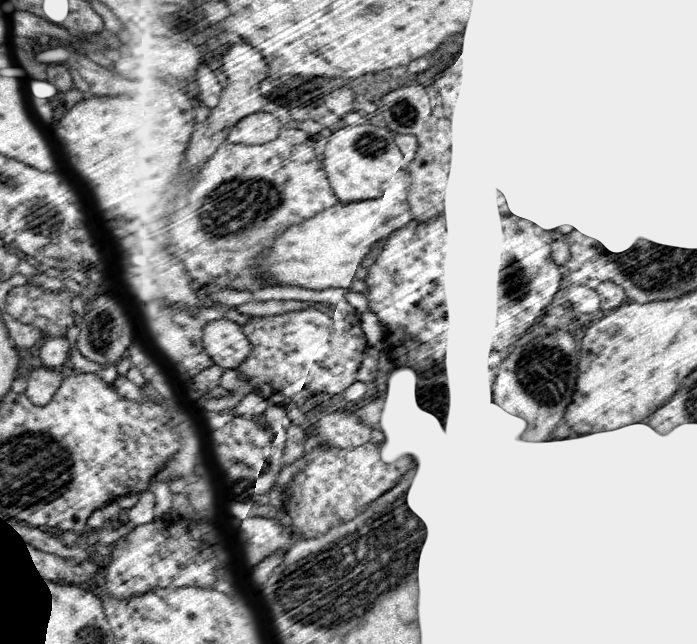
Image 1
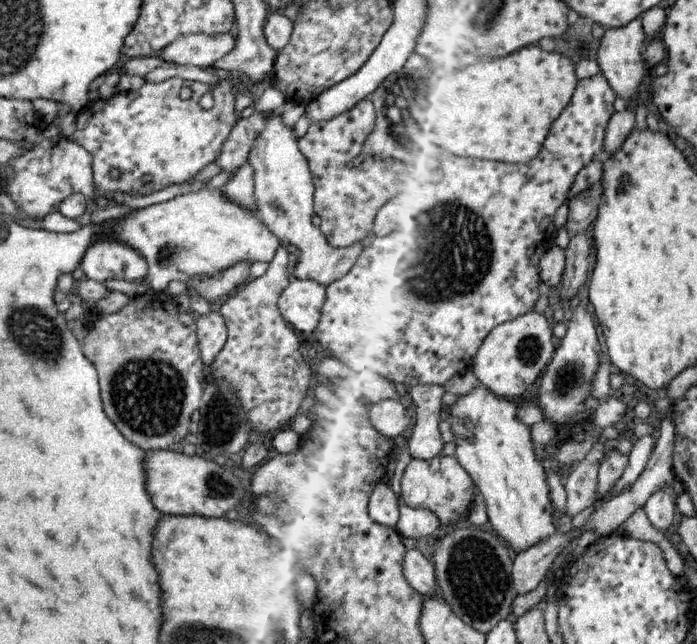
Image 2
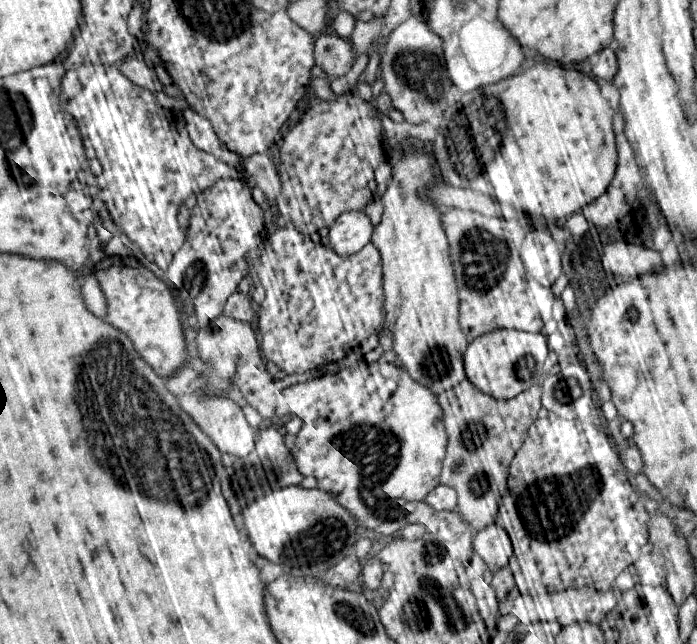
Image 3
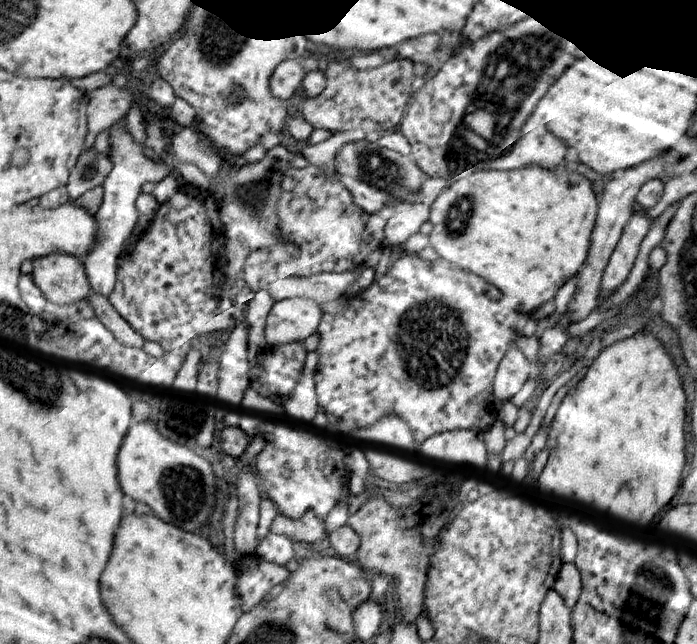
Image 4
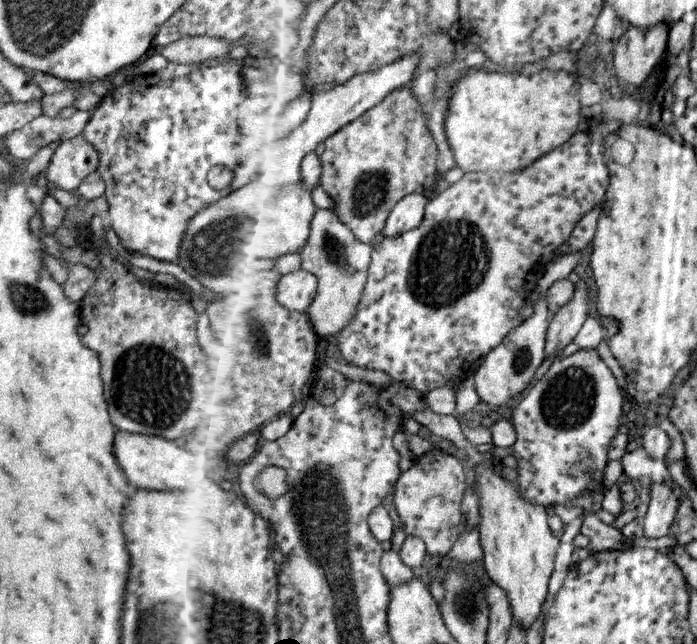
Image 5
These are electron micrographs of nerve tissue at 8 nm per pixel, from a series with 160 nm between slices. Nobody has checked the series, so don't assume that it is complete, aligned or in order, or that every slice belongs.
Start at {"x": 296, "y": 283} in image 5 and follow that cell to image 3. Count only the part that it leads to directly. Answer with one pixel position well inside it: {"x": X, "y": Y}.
{"x": 353, "y": 232}

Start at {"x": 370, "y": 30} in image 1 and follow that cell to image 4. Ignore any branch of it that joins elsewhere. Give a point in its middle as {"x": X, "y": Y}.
{"x": 615, "y": 453}

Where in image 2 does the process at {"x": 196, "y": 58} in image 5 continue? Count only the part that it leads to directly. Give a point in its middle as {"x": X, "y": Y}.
{"x": 206, "y": 51}

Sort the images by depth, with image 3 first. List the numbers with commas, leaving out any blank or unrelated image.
3, 1, 4, 2, 5

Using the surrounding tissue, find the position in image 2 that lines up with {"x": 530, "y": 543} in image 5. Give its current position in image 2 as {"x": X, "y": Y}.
{"x": 538, "y": 527}

